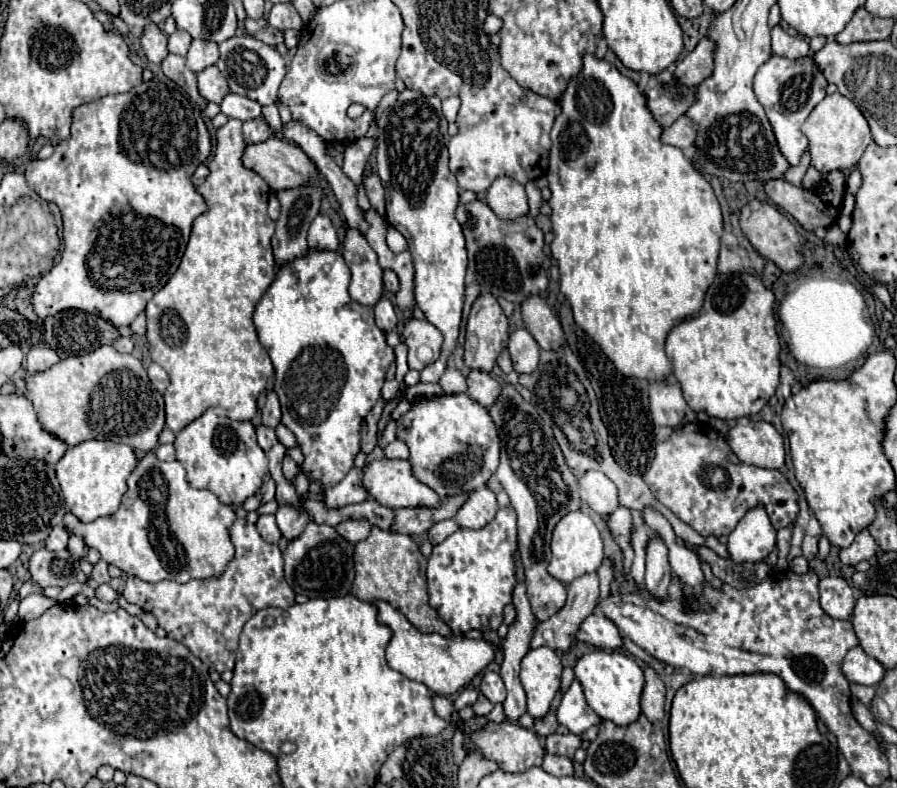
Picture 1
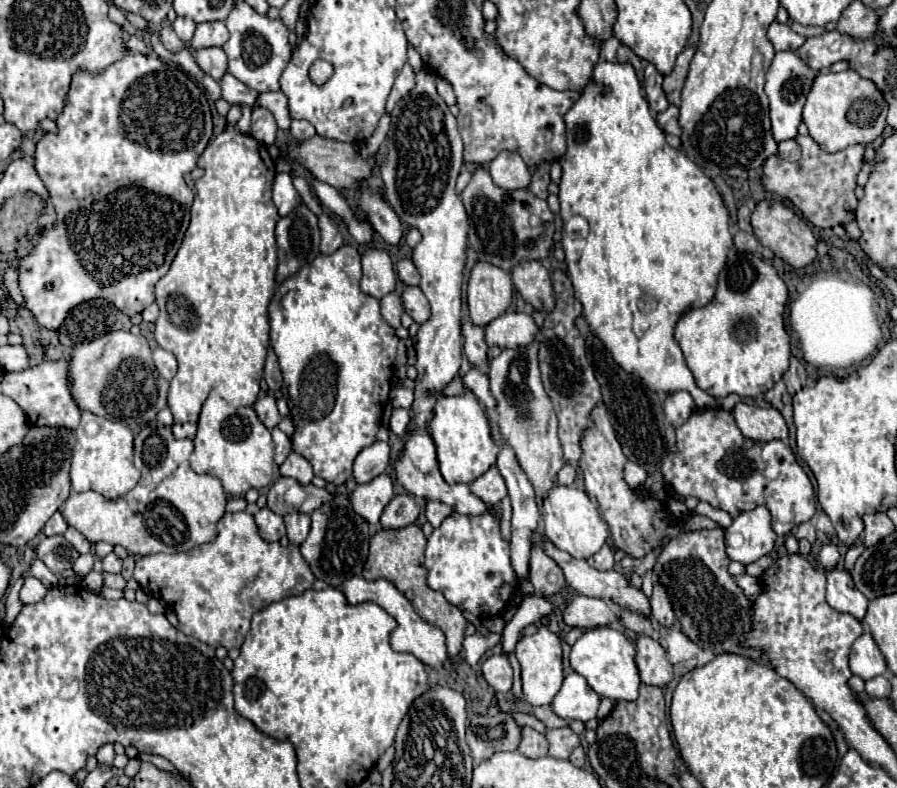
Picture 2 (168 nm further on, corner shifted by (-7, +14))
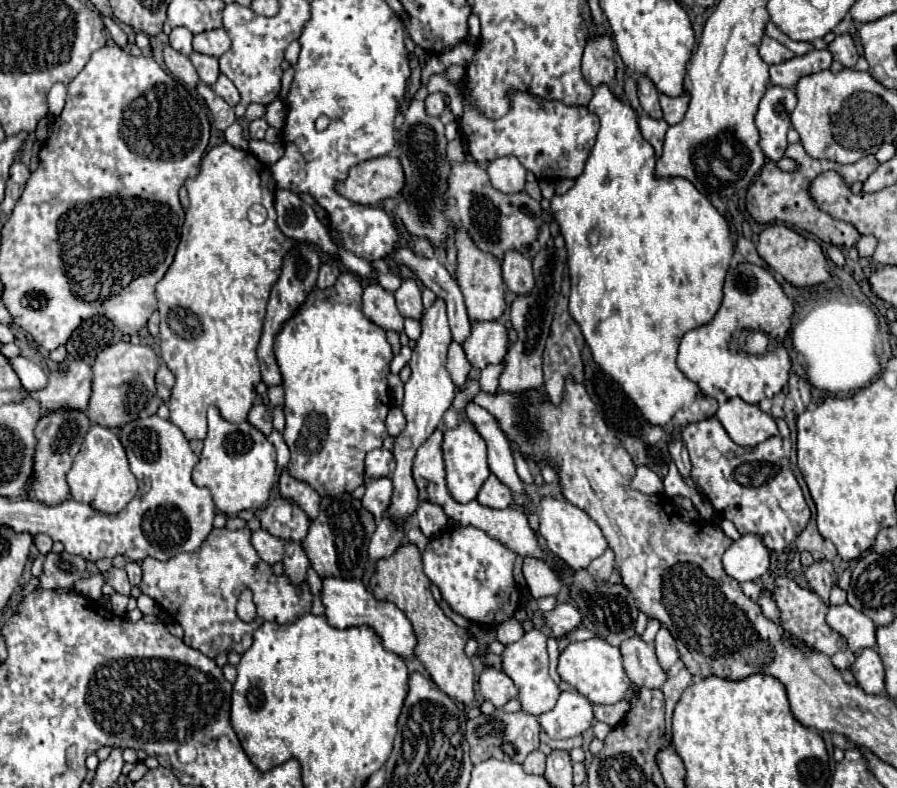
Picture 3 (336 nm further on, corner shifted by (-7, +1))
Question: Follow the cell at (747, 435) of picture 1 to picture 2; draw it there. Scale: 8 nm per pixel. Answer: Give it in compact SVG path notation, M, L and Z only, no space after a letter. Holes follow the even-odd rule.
M738 403L732 411L738 429L744 437L754 441L774 441L782 439L788 443L788 427L780 411L774 407L754 407Z

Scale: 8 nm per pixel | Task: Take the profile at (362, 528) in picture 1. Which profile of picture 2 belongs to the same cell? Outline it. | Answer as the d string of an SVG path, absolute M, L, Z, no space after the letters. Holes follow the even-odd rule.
M380 475L366 485L358 485L350 495L350 503L356 515L364 517L370 525L376 525L392 497L392 479L388 475Z

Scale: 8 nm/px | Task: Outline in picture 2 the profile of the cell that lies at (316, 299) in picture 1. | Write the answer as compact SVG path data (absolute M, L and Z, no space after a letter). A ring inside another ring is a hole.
M342 245L338 251L330 253L330 255L318 255L312 263L300 267L294 275L290 275L286 281L282 281L268 305L268 317L270 317L270 343L272 343L272 349L278 357L278 363L280 363L280 369L282 369L282 375L284 375L284 397L288 401L288 407L290 407L290 415L292 415L292 421L294 421L294 435L292 435L292 449L296 453L300 453L314 469L314 475L326 479L328 483L334 483L334 485L342 485L344 481L348 481L352 477L352 461L354 457L368 445L372 445L376 441L376 431L380 427L380 417L382 417L382 407L386 405L388 401L388 393L390 393L390 377L392 377L392 363L394 363L394 357L396 357L396 345L398 345L398 337L394 333L394 329L382 319L380 315L380 303L378 299L366 295L360 291L360 273L362 273L362 267L360 267L360 255L354 247L350 245Z

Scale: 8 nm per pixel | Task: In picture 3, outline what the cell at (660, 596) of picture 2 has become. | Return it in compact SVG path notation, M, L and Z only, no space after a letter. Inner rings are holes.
M662 626L662 630L658 632L654 646L656 646L656 656L658 656L660 666L668 672L668 670L672 668L672 664L678 660L678 650L676 650L674 638L670 636L670 632L668 632L664 626Z

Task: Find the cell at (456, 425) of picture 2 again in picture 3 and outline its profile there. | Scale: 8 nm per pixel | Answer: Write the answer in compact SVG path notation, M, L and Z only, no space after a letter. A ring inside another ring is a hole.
M462 420L458 428L444 432L442 450L444 450L444 462L446 462L446 484L452 498L462 504L476 500L478 490L482 488L484 480L490 474L490 468L486 462L486 444L480 438L480 434L476 434L474 426L468 420Z

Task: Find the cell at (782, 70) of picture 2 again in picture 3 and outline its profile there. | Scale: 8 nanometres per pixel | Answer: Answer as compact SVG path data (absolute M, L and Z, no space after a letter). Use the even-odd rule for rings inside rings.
M768 86L764 92L758 112L756 112L756 128L760 132L760 148L770 160L780 160L788 146L786 132L790 128L790 114L796 108L796 96L792 88Z

